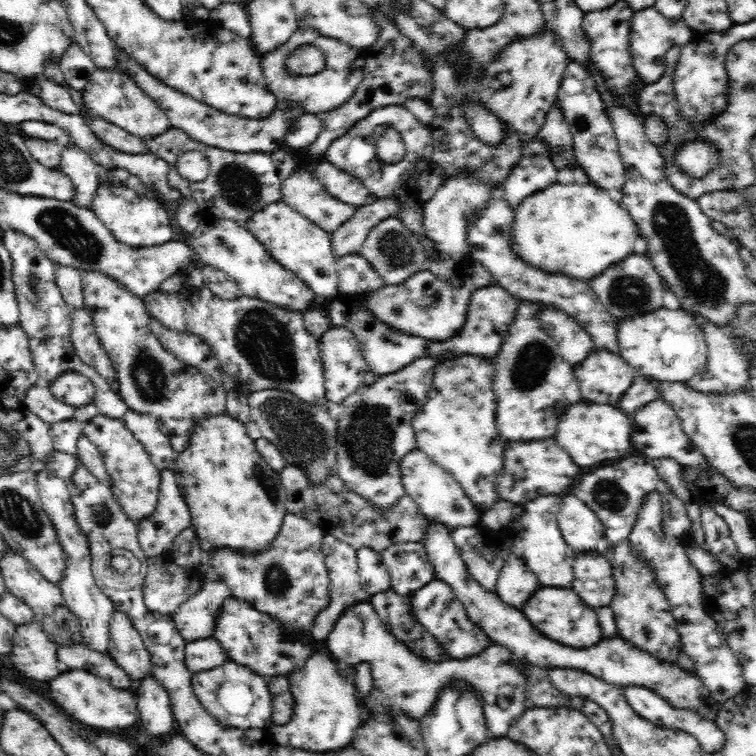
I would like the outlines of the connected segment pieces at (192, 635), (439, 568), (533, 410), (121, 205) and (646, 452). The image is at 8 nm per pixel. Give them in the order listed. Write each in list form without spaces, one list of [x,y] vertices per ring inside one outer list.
[[[201,580],[201,587],[172,615],[174,626],[186,642],[213,637],[220,606],[233,597],[224,581]]]
[[[430,521],[427,524],[425,535],[420,541],[426,549],[427,559],[431,561],[435,570],[435,578],[448,584],[453,590],[455,598],[466,609],[470,620],[480,627],[492,642],[510,649],[514,653],[514,657],[523,663],[529,666],[536,665],[543,669],[548,667],[578,669],[619,687],[630,685],[648,687],[675,707],[693,710],[702,718],[708,718],[712,721],[715,720],[720,708],[722,708],[722,704],[712,698],[708,688],[702,684],[698,675],[688,673],[677,662],[670,663],[656,658],[618,635],[603,638],[594,646],[583,649],[564,646],[558,641],[542,635],[522,611],[504,604],[496,592],[484,590],[470,576],[451,533],[446,531],[442,523]]]
[[[520,299],[515,319],[509,326],[508,336],[495,358],[496,376],[492,382],[496,397],[496,427],[502,438],[509,442],[525,442],[547,439],[556,434],[558,416],[566,406],[580,402],[580,390],[575,370],[558,354],[556,341],[540,325],[540,308],[544,304]]]
[[[100,184],[89,208],[105,224],[111,235],[122,244],[133,247],[152,247],[172,241],[174,228],[166,208],[156,200],[142,196],[121,184]]]
[[[660,398],[658,400],[648,402],[634,413],[634,422],[632,428],[632,444],[634,448],[638,448],[644,457],[653,460],[655,458],[672,458],[680,464],[683,470],[688,468],[697,468],[698,470],[708,470],[711,464],[704,456],[699,456],[694,449],[693,444],[687,437],[681,426],[681,421],[677,418],[676,412],[671,406]]]

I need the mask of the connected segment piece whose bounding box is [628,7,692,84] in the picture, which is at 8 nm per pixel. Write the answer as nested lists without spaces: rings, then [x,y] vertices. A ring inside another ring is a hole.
[[[651,7],[633,14],[629,35],[628,51],[633,58],[632,65],[638,73],[638,77],[648,84],[659,79],[666,52],[674,45],[680,49],[686,42],[692,40],[692,29],[684,23],[684,20],[666,19],[656,8]]]

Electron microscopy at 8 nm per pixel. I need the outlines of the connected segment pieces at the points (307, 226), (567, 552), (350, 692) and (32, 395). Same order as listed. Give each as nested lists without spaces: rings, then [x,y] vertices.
[[[281,200],[268,203],[262,210],[254,212],[243,224],[264,245],[272,258],[285,269],[296,273],[296,276],[300,277],[300,280],[304,281],[304,284],[308,285],[319,299],[334,298],[339,292],[337,258],[332,253],[331,233]]]
[[[540,496],[532,502],[524,502],[513,508],[512,520],[506,528],[508,535],[504,547],[518,558],[538,577],[541,586],[571,588],[573,582],[573,560],[576,552],[566,544],[557,525],[557,512],[561,504],[558,496]]]
[[[327,651],[314,652],[300,668],[292,670],[287,677],[294,701],[294,714],[288,724],[270,726],[275,742],[316,753],[350,747],[354,734],[366,717],[364,706],[360,706],[356,697],[355,676],[355,667]]]
[[[32,386],[22,398],[23,406],[47,424],[56,424],[73,418],[75,407],[56,399],[48,386]]]

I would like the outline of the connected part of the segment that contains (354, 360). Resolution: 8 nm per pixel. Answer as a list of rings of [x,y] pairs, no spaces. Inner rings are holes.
[[[331,326],[330,330],[324,332],[318,339],[323,363],[326,399],[330,404],[341,403],[364,386],[363,373],[368,371],[369,367],[363,358],[362,351],[360,351],[360,344],[351,330]]]

